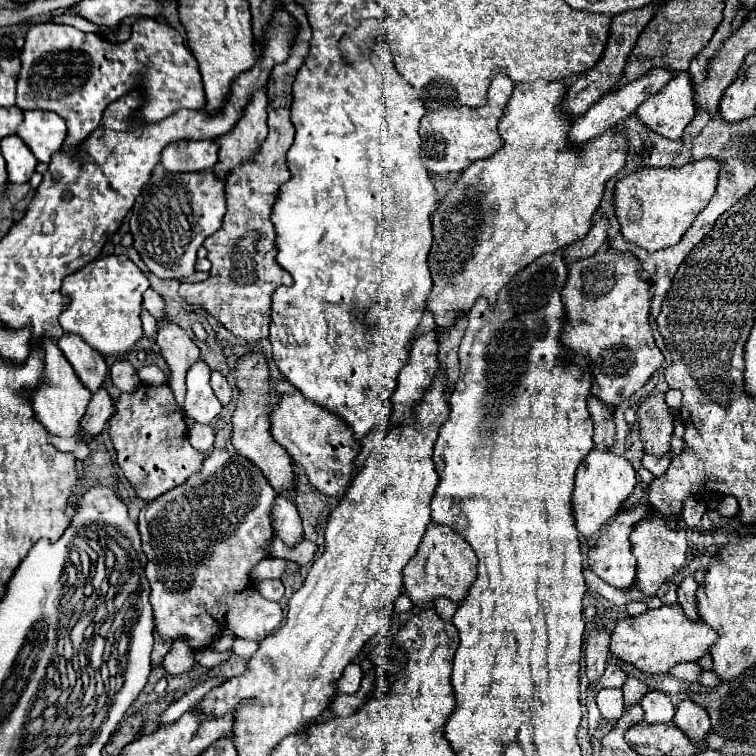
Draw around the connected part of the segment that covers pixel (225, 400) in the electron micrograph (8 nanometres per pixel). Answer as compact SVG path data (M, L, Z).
M213 372L213 374L211 374L211 388L213 388L215 396L219 398L219 402L221 402L223 406L227 406L227 404L231 402L233 388L231 388L231 384L227 382L227 378L225 378L223 374L219 374L219 372Z

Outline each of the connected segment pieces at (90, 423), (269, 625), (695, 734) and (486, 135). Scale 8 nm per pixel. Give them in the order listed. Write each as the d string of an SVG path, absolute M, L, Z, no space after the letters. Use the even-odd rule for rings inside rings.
M101 388L99 392L93 394L93 398L91 398L91 402L87 406L87 412L79 422L81 424L81 434L85 436L85 440L95 438L105 428L111 414L113 414L111 396Z
M257 588L227 596L227 604L231 608L231 612L227 612L227 626L237 638L261 642L273 634L283 620L281 606L265 600Z
M683 700L677 706L673 722L691 740L703 740L707 736L707 732L709 732L709 716L707 716L707 712L703 712L691 700Z
M499 74L491 82L489 98L485 106L481 108L443 108L443 110L425 114L425 118L421 120L421 128L419 128L419 134L423 140L421 156L425 160L425 166L433 174L453 174L453 172L461 174L471 162L489 158L491 154L495 154L499 146L503 146L503 140L499 140L497 122L513 92L513 86L515 84L507 80L507 76Z

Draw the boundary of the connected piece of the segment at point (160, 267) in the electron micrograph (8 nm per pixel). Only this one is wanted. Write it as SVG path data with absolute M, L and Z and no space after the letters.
M213 168L203 172L165 172L157 182L149 182L137 198L137 204L131 208L131 234L133 248L139 252L147 268L159 278L177 280L181 276L195 274L197 248L203 240L221 228L221 220L225 214L225 178L215 176Z

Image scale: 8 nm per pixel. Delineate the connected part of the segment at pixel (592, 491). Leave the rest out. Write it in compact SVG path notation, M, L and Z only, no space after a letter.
M591 450L585 460L577 468L575 476L575 490L571 496L573 514L575 514L575 528L581 538L591 538L601 530L601 526L619 512L623 502L631 496L635 488L635 470L623 456L613 456L613 452Z

